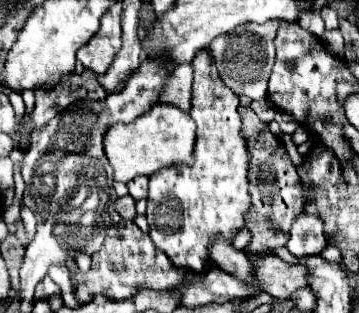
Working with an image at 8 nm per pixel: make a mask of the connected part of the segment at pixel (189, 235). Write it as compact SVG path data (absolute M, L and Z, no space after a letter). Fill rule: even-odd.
M207 50L197 52L193 58L193 100L189 116L197 124L197 142L193 150L193 164L175 164L167 166L155 176L149 178L149 196L147 196L147 222L149 236L153 244L169 256L173 264L179 268L189 268L193 272L201 272L209 260L207 246L215 236L225 236L233 240L235 230L243 226L245 212L249 210L251 198L247 192L247 174L249 174L249 152L245 148L245 140L241 140L241 116L237 112L239 98L219 80L217 68L211 60L213 56Z

